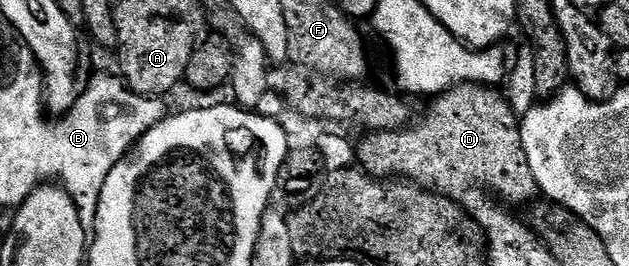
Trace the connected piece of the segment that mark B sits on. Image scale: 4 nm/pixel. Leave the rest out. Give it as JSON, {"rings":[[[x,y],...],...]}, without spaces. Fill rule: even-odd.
{"rings":[[[98,75],[87,87],[85,84],[81,88],[73,109],[57,121],[50,122],[50,131],[54,131],[54,173],[74,199],[78,206],[80,221],[86,225],[92,225],[96,221],[100,193],[104,189],[104,181],[108,181],[108,173],[112,173],[114,166],[133,151],[134,144],[142,136],[148,134],[161,119],[167,118],[168,110],[166,111],[162,102],[163,100],[158,97],[137,95],[121,78],[113,79],[110,75]]]}

